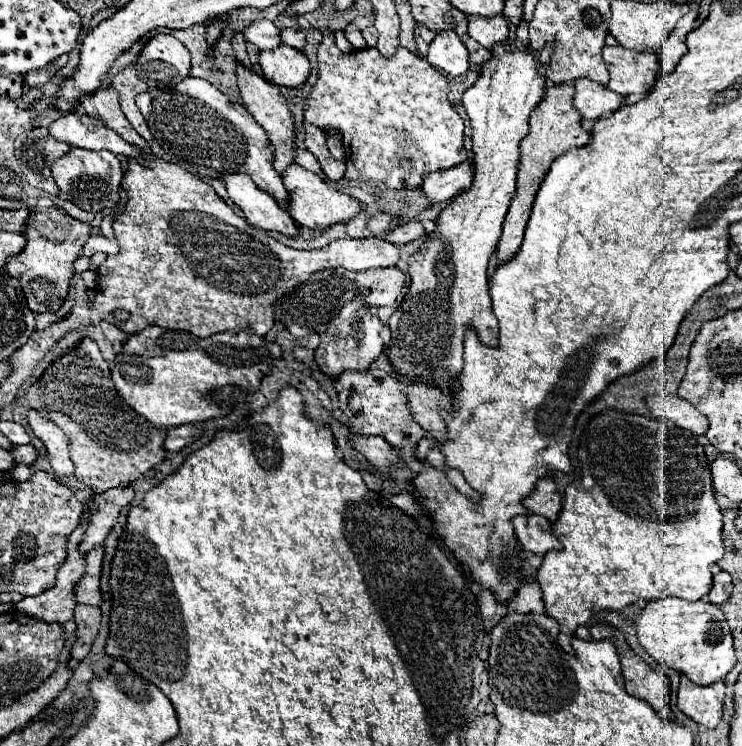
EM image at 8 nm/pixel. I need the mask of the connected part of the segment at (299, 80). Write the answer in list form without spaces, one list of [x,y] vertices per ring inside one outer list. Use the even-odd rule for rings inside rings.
[[[282,44],[276,52],[262,50],[258,56],[258,64],[262,66],[262,76],[278,86],[296,88],[302,86],[310,72],[310,62],[302,50]]]

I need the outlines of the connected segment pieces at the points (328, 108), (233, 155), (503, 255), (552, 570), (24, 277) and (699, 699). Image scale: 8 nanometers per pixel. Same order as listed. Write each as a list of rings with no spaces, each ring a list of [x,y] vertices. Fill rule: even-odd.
[[[326,34],[320,48],[318,48],[318,80],[316,84],[312,86],[312,92],[310,96],[306,98],[306,108],[304,108],[304,120],[322,128],[324,132],[332,130],[336,134],[342,136],[342,142],[344,142],[344,150],[346,150],[346,172],[344,172],[344,178],[346,180],[364,180],[364,182],[370,182],[370,180],[378,180],[378,182],[384,182],[388,188],[418,188],[424,180],[426,174],[430,172],[436,172],[436,170],[448,170],[448,168],[454,168],[462,162],[468,160],[468,152],[464,150],[462,146],[462,136],[464,136],[464,122],[460,118],[460,114],[450,106],[448,98],[448,80],[446,76],[442,76],[432,64],[428,64],[426,58],[420,58],[412,52],[408,52],[406,48],[398,48],[396,54],[392,58],[382,58],[380,52],[376,48],[364,48],[364,50],[352,50],[348,54],[340,52],[334,44],[334,34]]]
[[[188,76],[176,86],[138,94],[136,104],[152,136],[172,162],[188,166],[200,178],[222,178],[232,172],[244,172],[258,188],[272,194],[276,200],[288,196],[280,174],[272,168],[272,148],[266,132],[242,104],[230,102],[230,98],[208,80]]]
[[[566,84],[566,86],[552,86],[548,88],[542,104],[538,104],[538,108],[530,114],[530,132],[528,136],[522,138],[520,142],[520,164],[518,164],[518,190],[516,196],[508,208],[506,220],[504,220],[504,228],[502,228],[502,236],[498,242],[498,250],[496,250],[496,262],[498,264],[506,264],[508,260],[514,258],[514,254],[520,250],[522,238],[524,238],[524,228],[534,204],[534,196],[546,176],[546,172],[550,170],[550,164],[566,154],[572,148],[582,148],[586,146],[590,134],[580,126],[580,112],[572,106],[572,98],[574,98],[574,86]]]
[[[604,410],[596,416],[592,416],[590,424],[584,428],[584,434],[582,434],[582,440],[578,446],[578,462],[582,468],[582,476],[576,482],[566,486],[562,512],[560,512],[558,520],[552,524],[552,532],[560,540],[562,550],[550,550],[548,554],[544,554],[544,562],[536,574],[536,580],[538,580],[542,594],[544,594],[546,614],[552,616],[554,620],[558,620],[558,624],[560,624],[558,642],[562,644],[562,648],[566,648],[566,652],[574,652],[570,648],[570,640],[572,640],[576,628],[582,624],[588,624],[590,618],[594,614],[598,614],[600,610],[622,610],[638,600],[660,600],[664,596],[678,596],[684,600],[704,598],[712,588],[710,564],[718,562],[724,554],[724,548],[722,548],[722,512],[720,512],[720,506],[718,506],[714,492],[712,492],[710,466],[708,466],[708,460],[704,454],[704,446],[696,440],[696,436],[692,432],[686,432],[686,430],[674,428],[674,426],[668,426],[664,430],[662,424],[654,418],[646,418],[646,416],[630,414],[630,412],[622,412],[622,410]]]
[[[46,202],[44,208],[30,212],[22,236],[26,236],[26,248],[22,248],[18,256],[10,256],[6,270],[20,280],[32,312],[56,312],[66,300],[66,290],[74,272],[72,264],[80,258],[82,246],[90,236],[90,226],[72,218],[64,208]]]
[[[680,676],[678,708],[694,722],[706,728],[716,728],[722,718],[724,692],[726,692],[724,682],[698,686],[692,680],[688,680],[688,676]]]

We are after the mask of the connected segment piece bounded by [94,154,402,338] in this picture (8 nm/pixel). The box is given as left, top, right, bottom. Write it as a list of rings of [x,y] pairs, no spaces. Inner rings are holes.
[[[144,154],[144,162],[134,158],[128,160],[128,172],[122,180],[122,190],[126,192],[128,200],[124,210],[114,220],[114,236],[120,250],[110,254],[96,272],[98,284],[94,308],[102,320],[118,322],[126,334],[140,332],[148,324],[158,324],[168,330],[190,332],[198,338],[246,328],[258,336],[266,336],[274,326],[274,300],[310,278],[312,272],[338,266],[352,272],[388,268],[398,264],[402,252],[400,246],[388,244],[382,238],[342,238],[318,250],[288,248],[268,236],[264,230],[250,226],[244,218],[234,214],[210,184],[154,154],[152,158]],[[114,310],[126,310],[128,320],[116,320],[112,316]]]

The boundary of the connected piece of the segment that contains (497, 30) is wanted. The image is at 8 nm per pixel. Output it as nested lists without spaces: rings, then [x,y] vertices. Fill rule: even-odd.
[[[468,16],[468,34],[490,50],[494,44],[508,38],[508,24],[502,16],[492,16],[490,20],[482,16]]]

